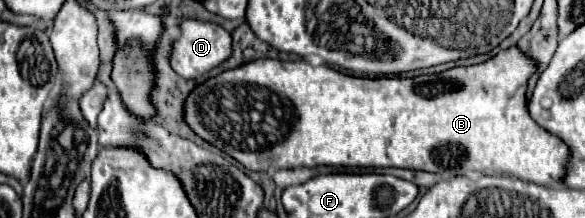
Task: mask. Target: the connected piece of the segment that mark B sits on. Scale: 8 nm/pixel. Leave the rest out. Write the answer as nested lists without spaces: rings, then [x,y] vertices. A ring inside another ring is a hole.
[[[517,46],[501,50],[493,58],[489,58],[487,62],[481,62],[481,64],[459,66],[459,68],[451,68],[441,74],[417,76],[417,78],[359,78],[359,76],[341,74],[329,66],[311,66],[303,60],[281,62],[281,60],[265,58],[265,60],[255,60],[255,62],[243,64],[235,70],[227,70],[227,72],[219,74],[217,78],[197,86],[197,90],[193,90],[185,102],[185,120],[191,130],[195,130],[201,138],[205,138],[209,144],[217,146],[219,150],[223,148],[229,156],[233,156],[237,162],[247,166],[247,170],[261,170],[269,164],[273,164],[275,168],[299,168],[299,166],[315,166],[315,164],[353,166],[353,168],[357,168],[357,166],[363,166],[363,168],[395,166],[395,168],[435,172],[435,174],[441,174],[443,180],[449,180],[453,176],[461,176],[467,172],[483,172],[483,170],[491,168],[491,170],[499,170],[503,174],[511,174],[513,178],[519,178],[519,180],[529,180],[529,182],[545,184],[545,186],[557,186],[557,184],[561,186],[563,178],[567,174],[569,148],[561,138],[557,138],[555,134],[551,134],[543,126],[539,126],[527,110],[527,80],[535,72],[537,72],[537,62],[531,56],[527,56],[525,52],[521,52]],[[265,158],[269,160],[269,164],[263,162]]]

